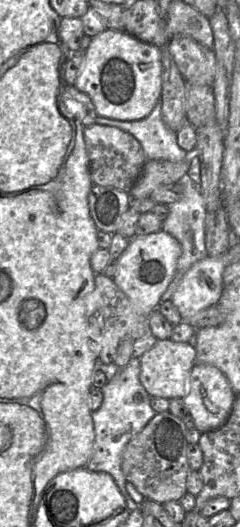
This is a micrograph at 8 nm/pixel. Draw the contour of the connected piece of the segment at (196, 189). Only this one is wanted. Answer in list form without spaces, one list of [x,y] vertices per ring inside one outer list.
[[[187,174],[184,175],[176,185],[181,185],[182,191],[177,201],[166,204],[169,207],[169,215],[163,221],[162,231],[171,234],[178,240],[181,246],[181,254],[177,261],[175,276],[162,295],[162,301],[172,300],[172,296],[180,284],[184,273],[187,272],[193,264],[208,256],[205,244],[205,217],[207,208],[200,186],[194,183]]]

